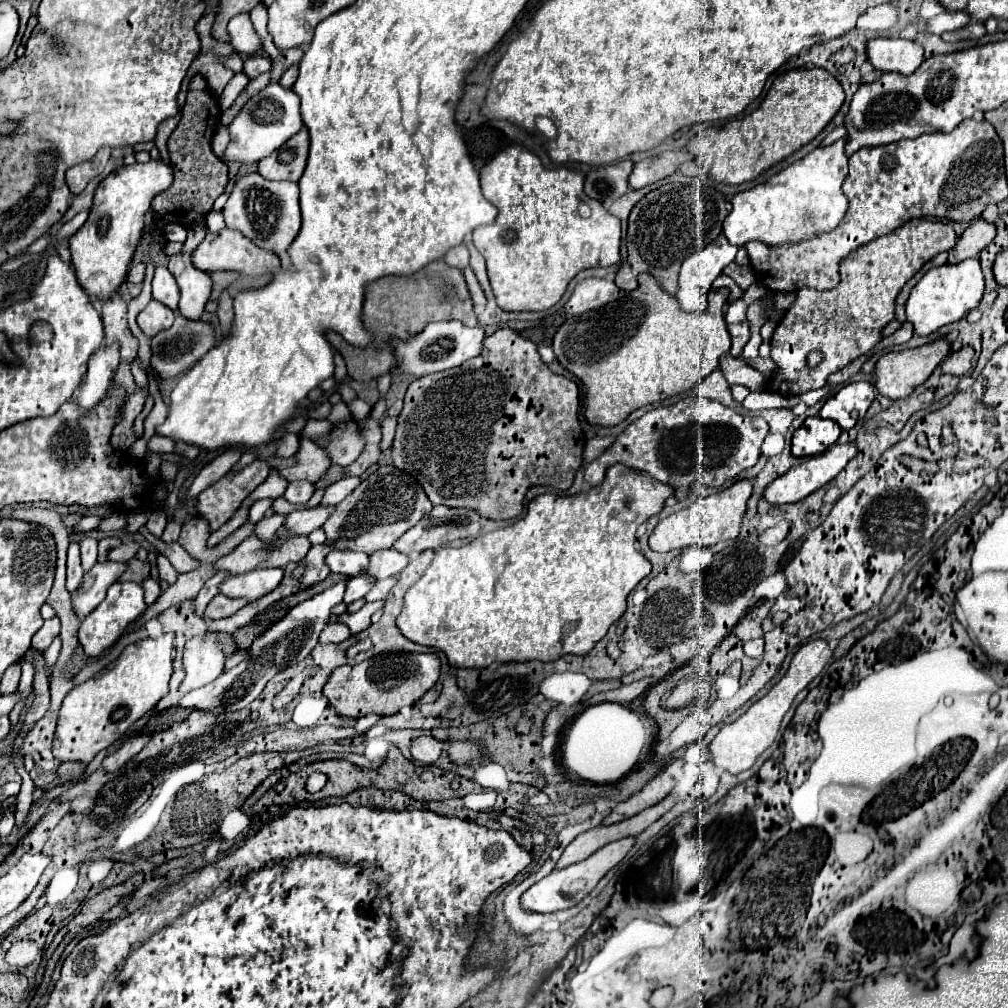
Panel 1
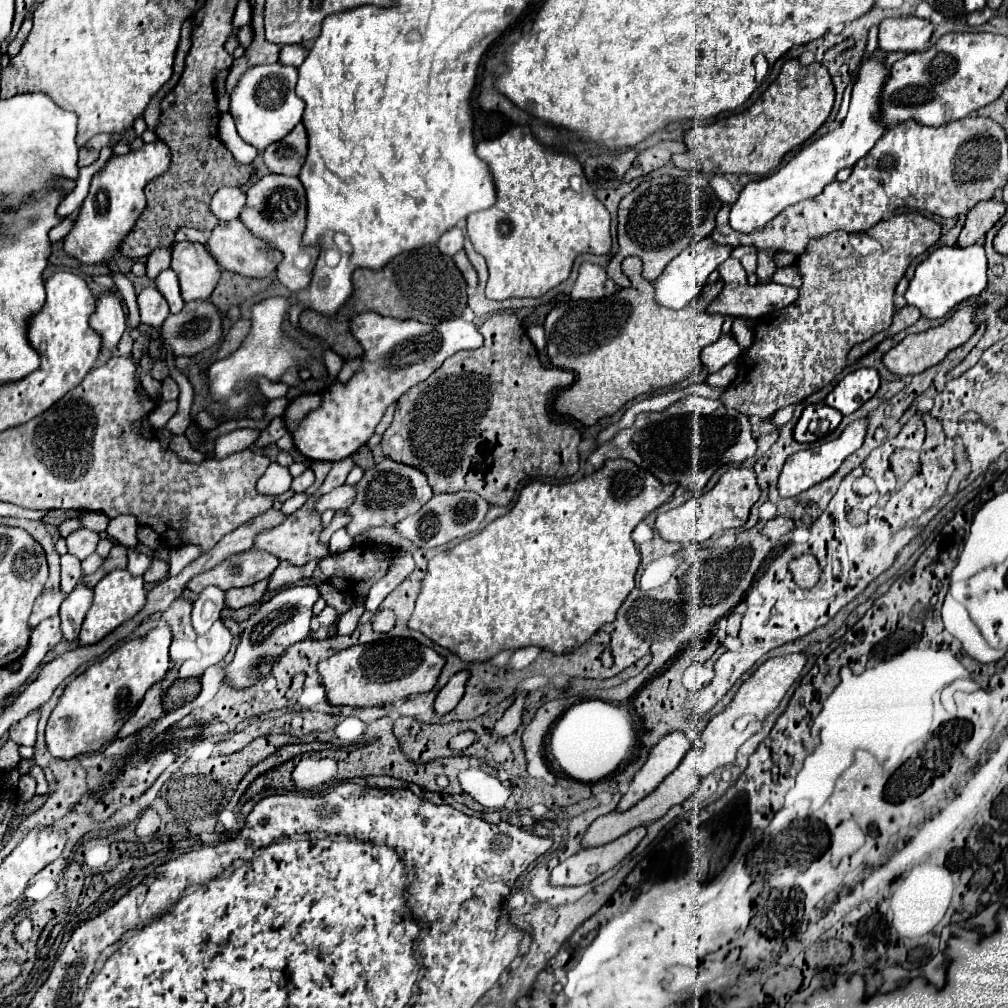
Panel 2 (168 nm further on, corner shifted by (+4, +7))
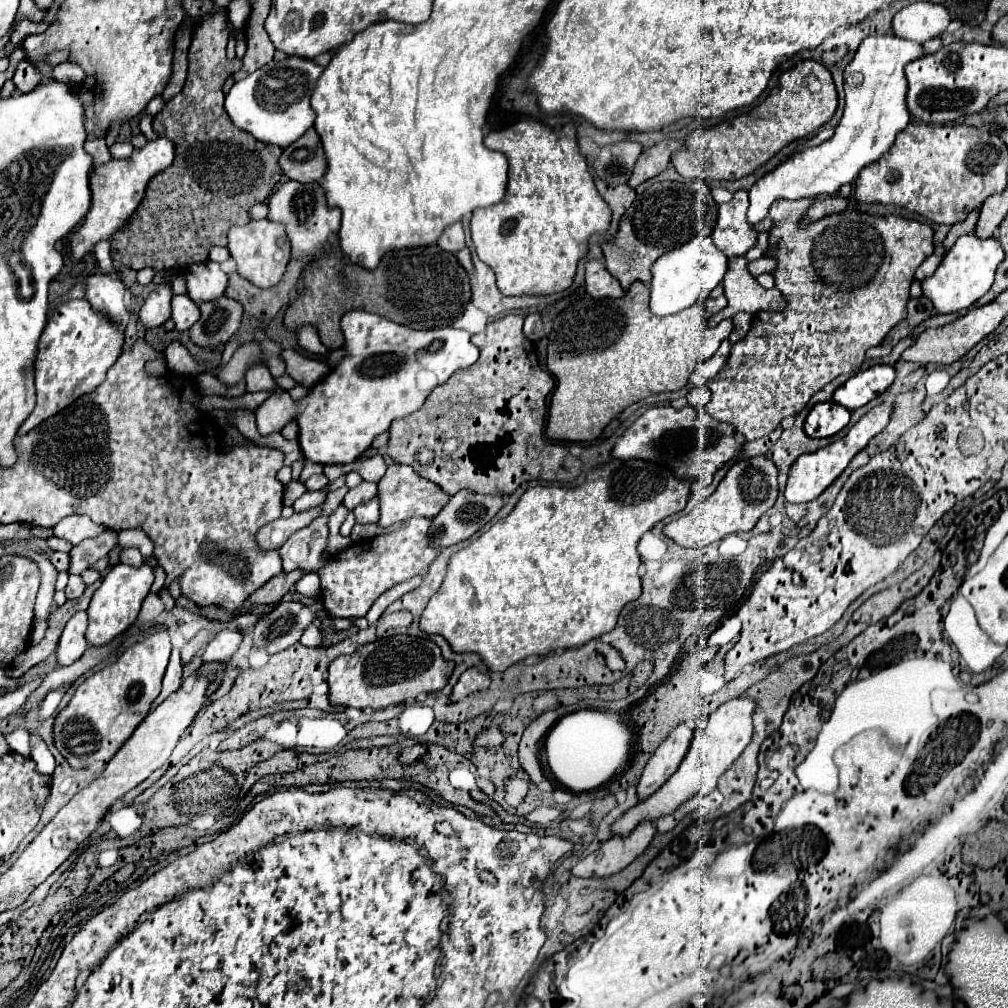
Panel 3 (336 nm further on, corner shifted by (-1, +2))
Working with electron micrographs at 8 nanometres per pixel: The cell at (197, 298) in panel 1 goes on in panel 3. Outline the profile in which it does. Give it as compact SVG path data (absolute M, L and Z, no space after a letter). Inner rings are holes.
M213 261L191 265L187 271L187 295L195 303L205 303L221 297L227 289L227 273Z

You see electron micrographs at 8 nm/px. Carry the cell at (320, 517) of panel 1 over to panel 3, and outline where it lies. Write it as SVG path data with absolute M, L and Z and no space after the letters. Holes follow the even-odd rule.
M363 481L361 485L349 489L349 493L345 495L345 501L343 505L347 509L355 509L357 505L361 503L367 503L369 499L373 499L377 495L377 483L369 483L369 481Z

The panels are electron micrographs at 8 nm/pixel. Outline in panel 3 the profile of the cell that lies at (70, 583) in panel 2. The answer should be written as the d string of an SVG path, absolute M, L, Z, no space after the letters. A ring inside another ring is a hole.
M69 575L69 583L67 583L67 589L65 589L67 599L69 601L77 599L77 597L81 597L83 591L85 591L85 583L81 581L81 577L79 575Z

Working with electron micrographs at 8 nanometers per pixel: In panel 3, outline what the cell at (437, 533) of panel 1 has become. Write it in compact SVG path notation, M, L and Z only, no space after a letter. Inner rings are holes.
M459 491L457 495L451 497L449 505L445 505L445 509L435 515L433 519L433 525L431 525L431 545L437 547L437 549L445 549L449 545L455 545L459 541L465 541L469 539L471 535L475 535L483 525L487 525L495 513L503 507L503 495L501 493L495 493L495 495L481 495L481 493L475 493L475 491Z

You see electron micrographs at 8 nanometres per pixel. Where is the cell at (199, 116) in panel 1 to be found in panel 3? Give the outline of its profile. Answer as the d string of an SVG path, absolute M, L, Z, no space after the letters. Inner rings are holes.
M215 13L203 19L191 39L189 47L189 73L187 83L179 95L165 103L163 111L153 119L153 131L157 137L167 137L175 145L173 163L151 177L145 189L145 197L137 211L131 215L129 223L125 223L111 237L111 259L115 263L127 265L135 271L151 267L155 271L175 271L187 273L187 269L199 261L209 259L209 251L215 245L227 245L227 231L235 225L245 225L249 217L249 209L257 203L263 203L277 187L283 171L279 167L279 147L261 143L251 133L237 129L223 107L223 83L239 71L241 61L229 61L225 57L225 45L229 39L229 23L227 13Z

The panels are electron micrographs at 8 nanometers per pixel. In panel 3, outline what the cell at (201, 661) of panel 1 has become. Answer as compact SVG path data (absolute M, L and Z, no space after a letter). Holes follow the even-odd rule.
M223 627L205 647L203 661L229 661L239 649L243 635L237 627Z

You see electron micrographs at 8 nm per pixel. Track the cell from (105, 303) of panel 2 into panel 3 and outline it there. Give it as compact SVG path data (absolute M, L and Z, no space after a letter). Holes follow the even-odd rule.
M93 273L85 279L85 299L91 303L93 309L103 311L111 317L111 321L121 323L127 305L125 305L125 285L121 279Z

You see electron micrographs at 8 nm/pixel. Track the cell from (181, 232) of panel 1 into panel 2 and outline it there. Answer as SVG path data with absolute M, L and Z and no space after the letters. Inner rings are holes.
M178 228L176 230L176 240L188 240L188 242L202 242L206 244L206 234L200 230L192 230L192 228Z

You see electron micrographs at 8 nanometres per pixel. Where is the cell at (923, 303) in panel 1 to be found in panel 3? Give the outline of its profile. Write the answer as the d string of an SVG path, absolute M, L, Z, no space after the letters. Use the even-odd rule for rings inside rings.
M975 233L961 235L947 253L947 257L943 259L943 263L937 267L937 271L931 277L923 279L921 283L923 293L933 301L939 313L953 313L967 309L991 289L995 269L1003 259L1005 259L1005 251L995 237L979 239Z

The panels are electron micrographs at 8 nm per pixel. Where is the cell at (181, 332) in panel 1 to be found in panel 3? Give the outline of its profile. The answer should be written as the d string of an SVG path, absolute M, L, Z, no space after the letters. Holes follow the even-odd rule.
M221 295L215 301L207 301L199 305L201 319L189 329L191 341L205 349L215 349L231 339L239 329L239 321L243 315L243 305L227 295Z

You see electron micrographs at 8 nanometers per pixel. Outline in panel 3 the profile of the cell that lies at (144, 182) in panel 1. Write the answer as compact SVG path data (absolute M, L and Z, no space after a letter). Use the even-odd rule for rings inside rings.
M159 137L159 139L147 141L141 149L133 149L129 159L111 159L105 165L93 167L91 177L89 177L93 203L91 203L91 209L85 215L83 223L69 235L71 255L75 259L81 259L87 251L91 251L91 247L97 241L109 239L133 215L133 211L141 203L149 177L167 169L173 163L173 157L175 157L173 143L165 137Z

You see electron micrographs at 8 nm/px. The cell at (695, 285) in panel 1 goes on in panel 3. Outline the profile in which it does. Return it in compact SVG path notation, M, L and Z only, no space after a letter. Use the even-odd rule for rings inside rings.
M695 235L685 245L663 253L651 265L651 301L649 309L653 315L673 315L679 313L693 303L707 299L709 293L723 281L727 273L727 257L713 245L711 237Z

